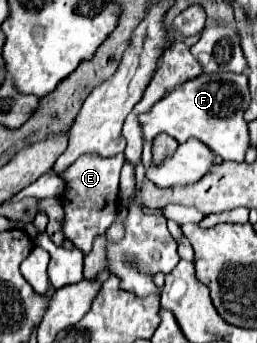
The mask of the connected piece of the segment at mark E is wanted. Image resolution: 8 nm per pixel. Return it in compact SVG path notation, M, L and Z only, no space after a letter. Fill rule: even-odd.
M124 153L114 157L100 155L80 155L68 171L62 171L58 177L64 181L62 207L64 207L64 239L68 239L84 255L92 251L92 243L98 235L106 235L108 227L116 221L118 215L117 181L124 163Z

